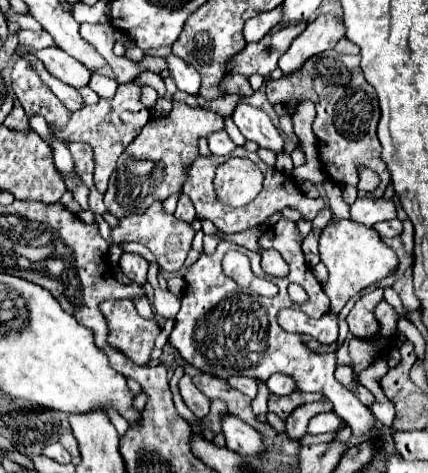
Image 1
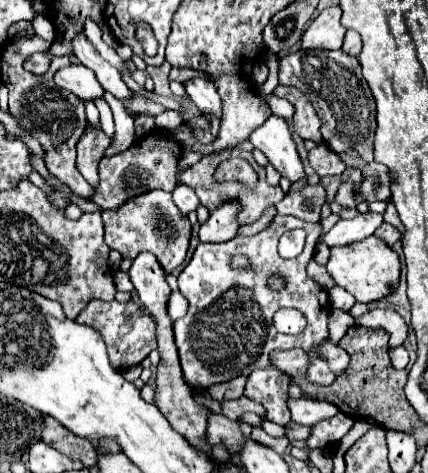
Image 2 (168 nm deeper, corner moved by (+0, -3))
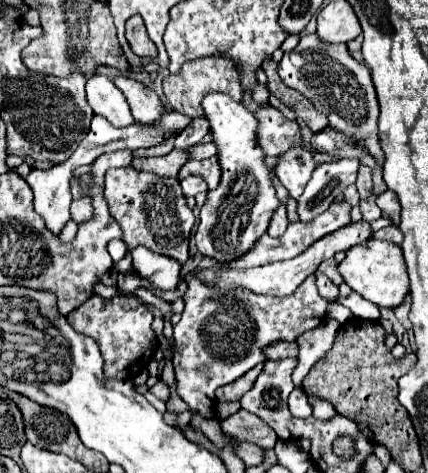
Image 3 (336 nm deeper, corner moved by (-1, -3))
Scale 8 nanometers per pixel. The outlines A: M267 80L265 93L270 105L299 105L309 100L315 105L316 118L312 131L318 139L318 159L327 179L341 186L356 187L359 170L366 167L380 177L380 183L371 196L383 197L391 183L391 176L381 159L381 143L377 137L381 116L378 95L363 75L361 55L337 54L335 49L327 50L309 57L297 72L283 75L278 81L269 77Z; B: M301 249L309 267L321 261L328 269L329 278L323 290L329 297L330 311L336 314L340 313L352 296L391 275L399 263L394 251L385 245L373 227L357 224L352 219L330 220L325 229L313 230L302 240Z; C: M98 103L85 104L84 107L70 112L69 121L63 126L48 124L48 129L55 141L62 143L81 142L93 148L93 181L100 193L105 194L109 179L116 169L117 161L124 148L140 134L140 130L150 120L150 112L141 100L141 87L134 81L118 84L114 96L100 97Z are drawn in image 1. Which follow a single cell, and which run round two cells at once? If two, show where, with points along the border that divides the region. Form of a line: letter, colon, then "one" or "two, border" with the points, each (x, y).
A: one
B: two, border (321, 230), (318, 236), (318, 257), (320, 260)
C: one

